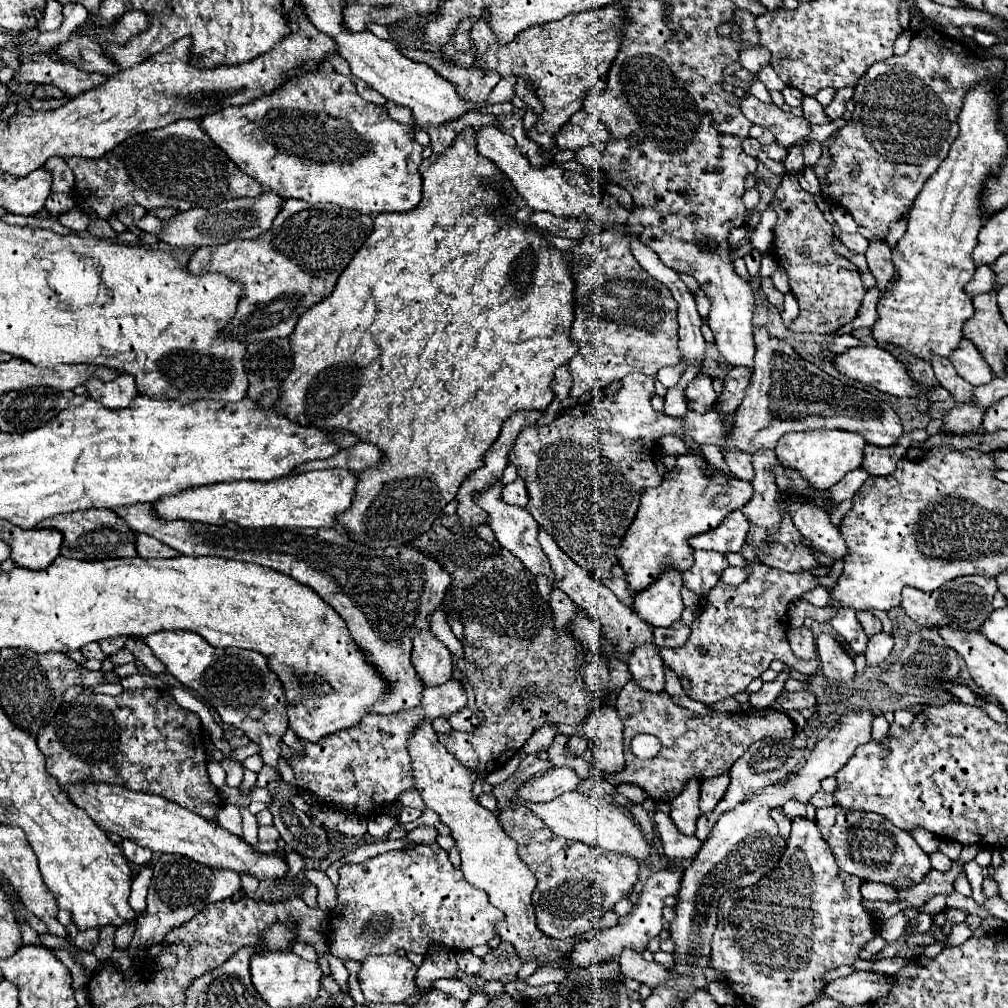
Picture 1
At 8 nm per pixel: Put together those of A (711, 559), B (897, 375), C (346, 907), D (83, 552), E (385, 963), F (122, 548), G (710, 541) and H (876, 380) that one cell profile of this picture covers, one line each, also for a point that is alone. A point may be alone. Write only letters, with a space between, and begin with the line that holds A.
A
B H
C
D F
E
G

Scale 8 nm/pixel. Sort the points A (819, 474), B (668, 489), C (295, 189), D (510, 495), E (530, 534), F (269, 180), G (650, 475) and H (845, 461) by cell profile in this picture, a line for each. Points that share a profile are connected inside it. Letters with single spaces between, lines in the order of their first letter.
A H
B
C F
D
E
G

